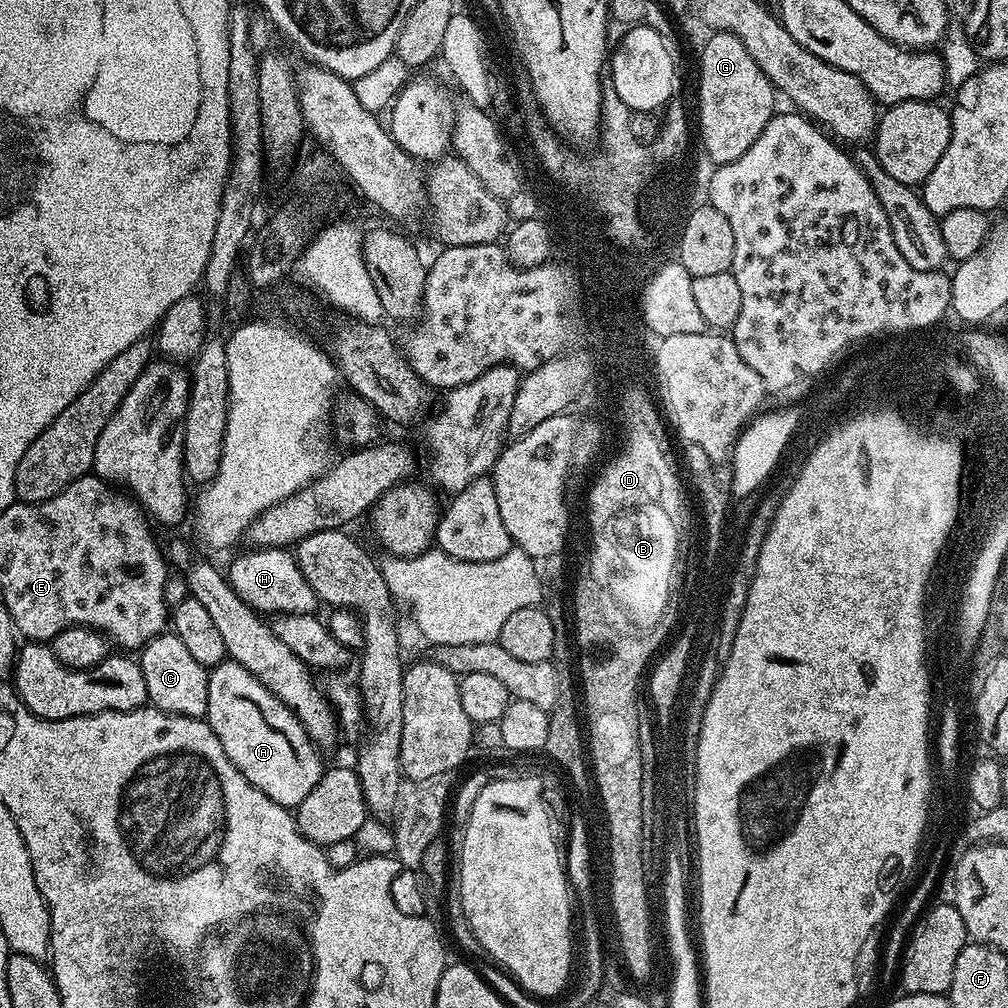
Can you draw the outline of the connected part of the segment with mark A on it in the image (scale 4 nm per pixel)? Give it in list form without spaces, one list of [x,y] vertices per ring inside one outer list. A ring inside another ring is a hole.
[[[225,658],[208,673],[207,722],[214,730],[226,758],[266,798],[295,810],[318,786],[326,771],[321,749],[308,737],[302,722],[246,666]]]

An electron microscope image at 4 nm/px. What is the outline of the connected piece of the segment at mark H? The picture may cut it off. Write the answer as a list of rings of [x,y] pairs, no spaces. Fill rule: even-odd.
[[[252,548],[241,556],[236,556],[232,560],[232,565],[226,568],[228,583],[232,589],[247,602],[249,607],[255,609],[260,614],[306,614],[315,613],[318,601],[310,582],[302,574],[302,570],[296,565],[295,555],[288,548]]]

